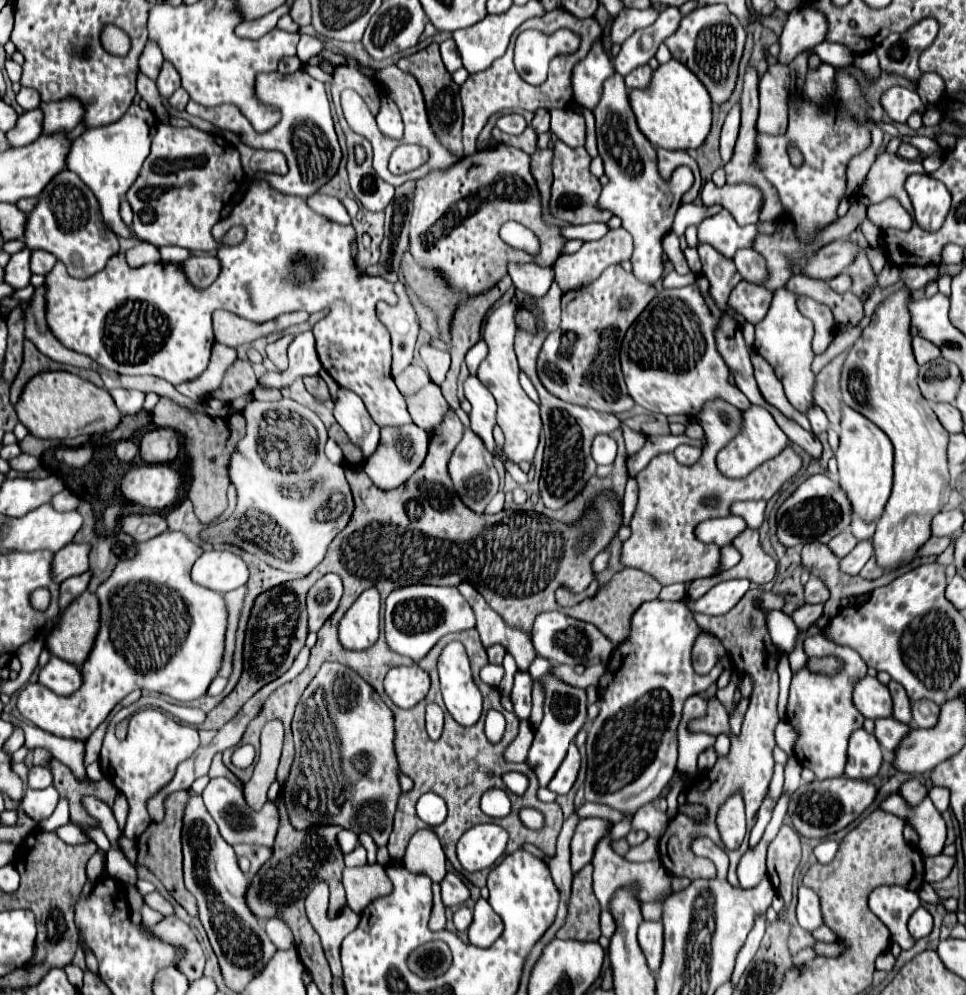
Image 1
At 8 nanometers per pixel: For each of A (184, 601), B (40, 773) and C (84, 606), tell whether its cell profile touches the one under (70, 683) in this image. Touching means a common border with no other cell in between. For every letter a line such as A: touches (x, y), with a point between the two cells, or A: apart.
A: touches (59, 693)
B: apart
C: touches (65, 661)

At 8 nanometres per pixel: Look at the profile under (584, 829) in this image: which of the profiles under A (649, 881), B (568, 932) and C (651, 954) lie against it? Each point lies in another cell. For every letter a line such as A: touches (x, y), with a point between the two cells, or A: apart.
A: touches (596, 846)
B: touches (582, 868)
C: apart

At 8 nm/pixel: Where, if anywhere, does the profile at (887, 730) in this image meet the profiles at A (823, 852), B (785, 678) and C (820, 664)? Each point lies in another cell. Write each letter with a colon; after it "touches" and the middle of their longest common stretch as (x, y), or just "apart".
A: apart
B: apart
C: apart

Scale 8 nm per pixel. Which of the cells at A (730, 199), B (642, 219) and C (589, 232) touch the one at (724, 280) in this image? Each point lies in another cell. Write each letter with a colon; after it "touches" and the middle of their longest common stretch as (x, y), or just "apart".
A: apart
B: apart
C: apart

